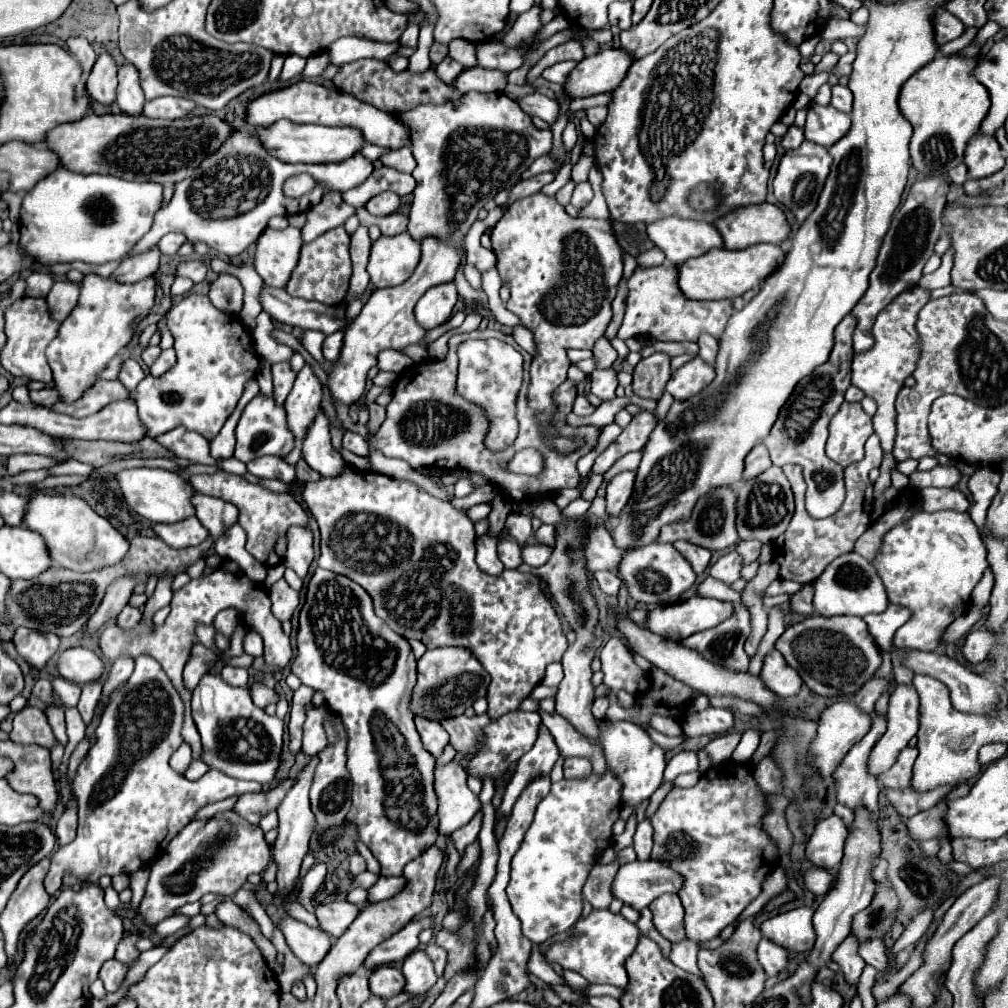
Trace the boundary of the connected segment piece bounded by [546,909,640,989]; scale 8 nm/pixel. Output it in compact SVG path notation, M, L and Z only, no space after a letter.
M608 909L592 911L586 919L578 921L572 937L568 937L566 941L556 943L548 949L546 961L548 963L556 961L556 963L560 963L562 969L572 969L572 971L580 973L588 983L608 983L608 985L616 985L616 987L624 989L628 983L624 961L634 951L638 937L640 937L640 933L638 933L636 925L626 921L622 915L614 915Z

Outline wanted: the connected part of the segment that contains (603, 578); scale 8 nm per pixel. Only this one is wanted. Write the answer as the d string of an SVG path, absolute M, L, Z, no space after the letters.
M596 571L594 573L594 579L598 583L598 587L606 593L606 595L612 595L616 597L618 595L618 589L620 589L620 579L608 571Z

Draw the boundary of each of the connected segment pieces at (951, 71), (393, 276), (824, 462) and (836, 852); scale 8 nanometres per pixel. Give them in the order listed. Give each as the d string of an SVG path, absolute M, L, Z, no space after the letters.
M978 55L936 57L934 61L926 63L926 67L918 69L902 87L898 103L914 127L910 157L912 165L922 175L944 177L952 167L956 167L964 157L970 137L978 131L990 109L990 95L986 87L978 85L978 81L972 77L974 63L978 63Z
M400 233L394 237L380 237L372 243L370 251L370 281L382 287L396 287L404 283L418 265L420 259L420 243L412 239L408 233Z
M846 315L834 331L834 347L830 359L820 365L810 377L802 379L790 399L784 403L770 435L762 439L766 449L770 451L770 459L774 465L784 467L786 463L794 463L802 467L806 489L806 509L814 519L826 519L834 515L844 501L844 479L842 467L826 457L824 443L828 437L828 423L832 415L844 401L844 393L851 385L852 358L854 356L852 333L856 327L854 315Z
M832 815L820 821L808 839L806 857L814 863L814 866L833 869L841 862L846 837L848 831L840 817Z

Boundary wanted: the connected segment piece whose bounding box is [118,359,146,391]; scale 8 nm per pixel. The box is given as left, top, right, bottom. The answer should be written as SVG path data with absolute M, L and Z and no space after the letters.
M126 359L124 365L122 365L122 373L120 373L118 379L120 379L130 391L134 391L136 385L138 385L144 377L146 377L146 375L144 375L142 367L140 367L134 359Z

